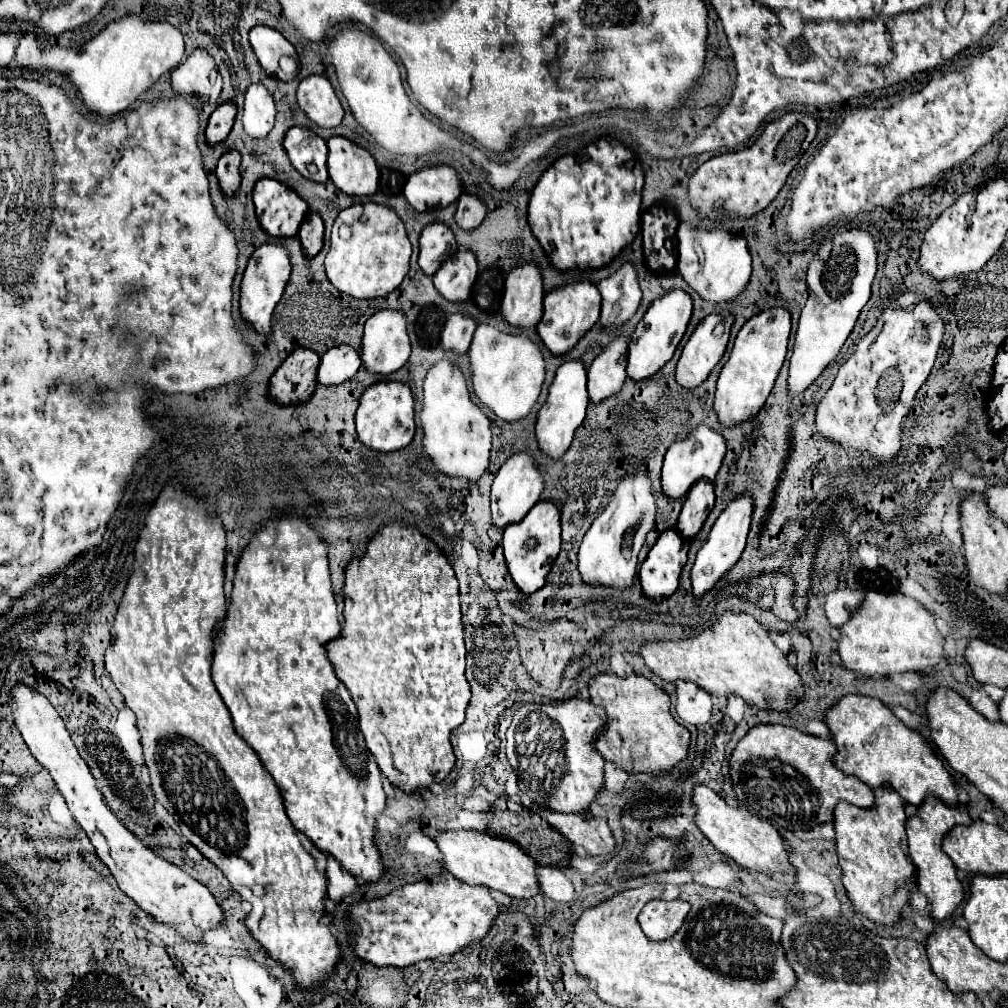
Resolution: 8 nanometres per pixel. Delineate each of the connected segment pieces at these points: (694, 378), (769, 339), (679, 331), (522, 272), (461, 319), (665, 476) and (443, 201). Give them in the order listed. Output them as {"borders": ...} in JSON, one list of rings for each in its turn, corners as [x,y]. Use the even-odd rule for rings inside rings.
{"borders":[[[[711,315],[699,323],[691,339],[683,347],[681,359],[677,363],[677,383],[685,389],[699,387],[711,373],[711,369],[721,361],[729,341],[729,329],[733,325],[731,315]],[[725,319],[725,333],[721,337],[713,335],[717,323]]],[[[783,307],[763,311],[755,317],[751,317],[741,331],[737,333],[737,339],[733,343],[731,355],[727,363],[721,369],[721,375],[717,379],[717,391],[715,391],[715,413],[719,417],[721,427],[737,427],[739,423],[745,423],[747,419],[757,417],[759,409],[767,401],[773,383],[779,375],[779,369],[785,361],[787,353],[787,339],[789,339],[791,319],[789,313]]],[[[681,289],[669,291],[663,297],[659,297],[657,301],[653,301],[653,305],[647,309],[643,319],[637,323],[637,327],[631,335],[631,343],[629,343],[627,375],[633,381],[643,381],[643,379],[653,377],[673,357],[673,353],[687,329],[687,323],[691,319],[691,311],[693,311],[691,297]]],[[[535,265],[515,267],[505,279],[501,317],[513,327],[535,327],[543,315],[543,283]]],[[[461,313],[451,315],[451,319],[447,319],[441,333],[441,347],[445,351],[465,355],[469,351],[475,329],[477,329],[477,323],[471,317],[461,315]]],[[[699,425],[687,439],[673,443],[667,449],[663,469],[661,469],[661,493],[669,499],[683,499],[697,481],[715,479],[723,457],[725,457],[725,439],[719,433],[711,431],[709,427]]],[[[437,165],[421,169],[407,179],[403,189],[407,203],[415,211],[427,211],[427,207],[447,207],[461,195],[461,181],[455,169]]]]}

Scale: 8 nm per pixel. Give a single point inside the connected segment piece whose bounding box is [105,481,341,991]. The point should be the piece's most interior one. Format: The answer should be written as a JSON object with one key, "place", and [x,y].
{"place":[202,772]}

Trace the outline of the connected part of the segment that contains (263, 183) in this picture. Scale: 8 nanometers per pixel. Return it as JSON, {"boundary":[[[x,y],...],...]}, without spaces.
{"boundary":[[[261,179],[253,189],[253,203],[259,225],[271,237],[293,237],[307,213],[307,203],[287,185]]]}

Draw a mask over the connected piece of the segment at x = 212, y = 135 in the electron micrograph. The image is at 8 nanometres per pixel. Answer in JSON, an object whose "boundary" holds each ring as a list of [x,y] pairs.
{"boundary":[[[223,103],[213,111],[213,115],[209,117],[209,125],[205,129],[205,139],[207,139],[209,147],[227,139],[231,127],[233,127],[235,113],[237,113],[237,109],[233,103]]]}

